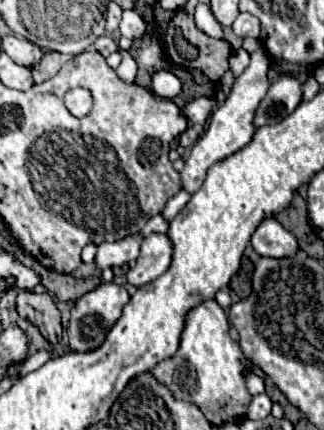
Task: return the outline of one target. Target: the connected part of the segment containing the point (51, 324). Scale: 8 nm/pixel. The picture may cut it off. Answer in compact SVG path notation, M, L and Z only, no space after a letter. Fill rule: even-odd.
M22 290L16 298L16 309L21 317L33 321L49 343L61 341L61 313L48 293Z

